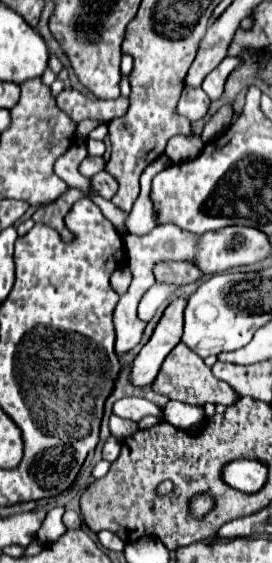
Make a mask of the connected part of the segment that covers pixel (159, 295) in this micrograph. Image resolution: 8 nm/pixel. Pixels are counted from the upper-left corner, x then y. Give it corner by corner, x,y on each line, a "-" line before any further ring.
155,282
141,298
139,302
139,318
149,322
155,316
155,310
179,288
179,284
167,284
167,282

